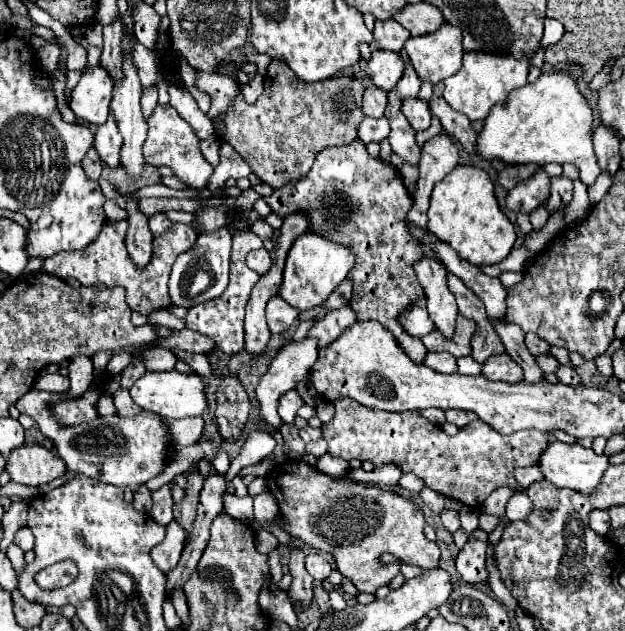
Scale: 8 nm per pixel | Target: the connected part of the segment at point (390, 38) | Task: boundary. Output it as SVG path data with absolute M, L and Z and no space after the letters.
M394 18L376 20L376 26L374 26L372 34L374 34L374 40L370 44L360 44L360 52L362 52L364 60L368 60L372 50L400 52L404 42L410 38L410 32L404 26L400 26Z

